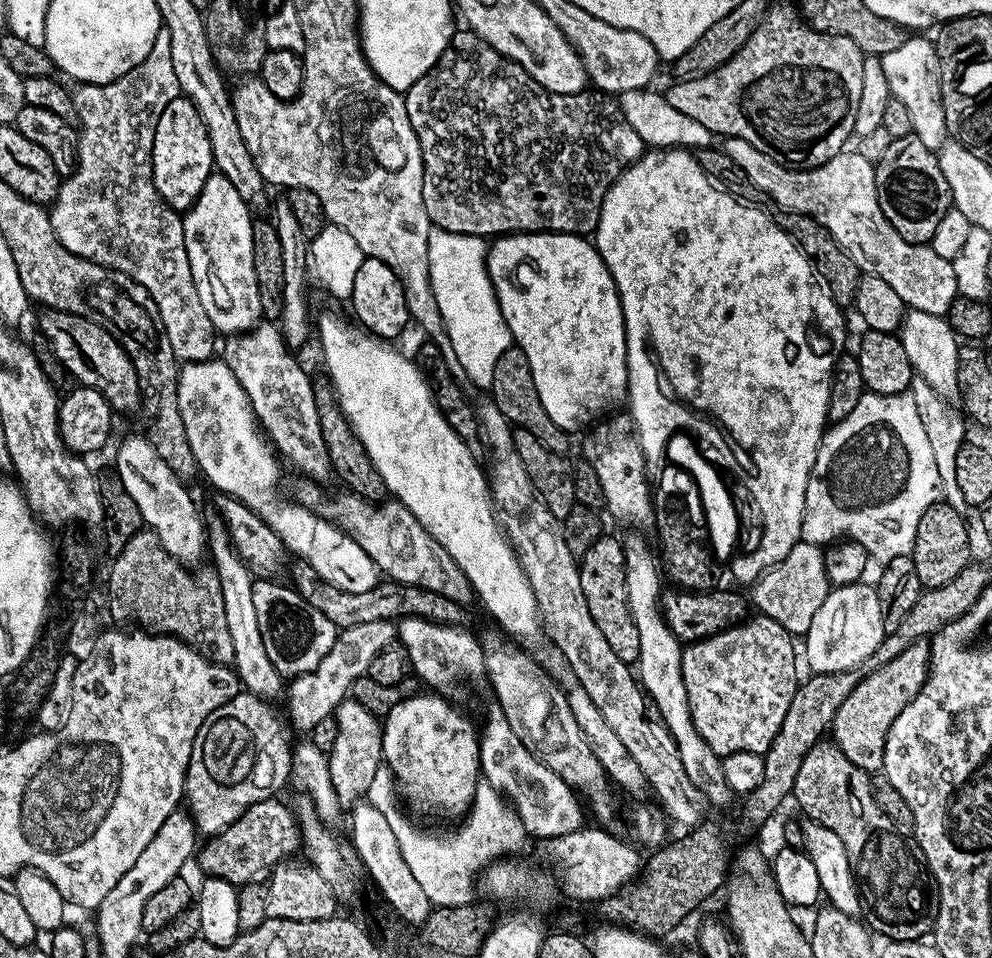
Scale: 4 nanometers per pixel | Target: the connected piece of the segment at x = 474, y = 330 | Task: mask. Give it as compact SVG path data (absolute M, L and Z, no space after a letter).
M433 227L428 243L428 261L428 281L440 311L440 320L464 376L472 379L484 390L491 389L494 366L498 358L502 358L504 351L513 347L514 341L502 318L494 286L488 277L488 248L485 237L454 234L450 230Z

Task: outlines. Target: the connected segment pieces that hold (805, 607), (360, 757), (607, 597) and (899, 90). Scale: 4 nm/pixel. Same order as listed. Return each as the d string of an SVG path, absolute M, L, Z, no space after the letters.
M801 542L790 550L790 554L786 554L786 558L782 558L782 562L757 578L750 588L750 600L759 615L774 618L774 622L792 633L793 637L803 638L808 635L810 622L814 614L818 614L818 606L822 606L829 591L821 545Z
M353 698L341 701L334 715L337 722L337 741L328 756L330 778L334 782L338 802L342 806L352 806L365 799L370 790L370 782L374 782L374 774L382 767L384 733L378 717Z
M608 534L600 535L594 546L590 546L590 550L586 550L586 554L579 557L578 567L582 594L586 594L586 610L590 610L594 626L602 630L602 638L606 638L610 650L614 650L614 654L618 654L624 664L635 665L640 659L638 626L634 626L634 618L628 609L623 543Z
M916 34L906 38L898 50L890 50L890 54L880 57L882 74L886 74L886 82L892 91L892 99L902 102L910 114L912 131L927 148L939 150L949 139L946 126L946 114L942 110L942 90L940 89L940 59L936 53L936 45L931 39L923 40L923 35Z

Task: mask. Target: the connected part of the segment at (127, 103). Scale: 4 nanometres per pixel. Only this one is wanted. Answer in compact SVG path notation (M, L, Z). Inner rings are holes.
M161 30L158 38L154 38L154 50L150 50L146 62L124 76L109 84L80 84L77 89L72 92L78 121L76 171L61 183L50 208L58 242L62 242L70 254L78 254L126 274L147 290L156 299L166 334L173 345L206 343L214 336L214 329L210 318L206 318L206 310L202 310L202 302L198 302L194 278L190 274L184 222L181 213L165 204L152 181L152 147L158 118L169 99L181 95L178 78L174 78L174 62L170 62L170 34Z

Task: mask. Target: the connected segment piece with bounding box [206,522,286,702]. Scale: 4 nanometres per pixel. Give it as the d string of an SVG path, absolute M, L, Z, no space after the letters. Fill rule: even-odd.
M218 522L213 528L211 525L207 529L206 544L210 549L210 556L212 552L211 563L216 569L216 577L220 580L222 606L226 610L226 626L234 642L234 671L247 691L253 692L261 700L275 701L275 696L285 691L286 684L278 670L274 670L274 662L270 662L266 654L266 645L262 642L262 630L258 630L258 613L254 610L252 589L254 577L236 552L229 536L229 527L224 522Z

